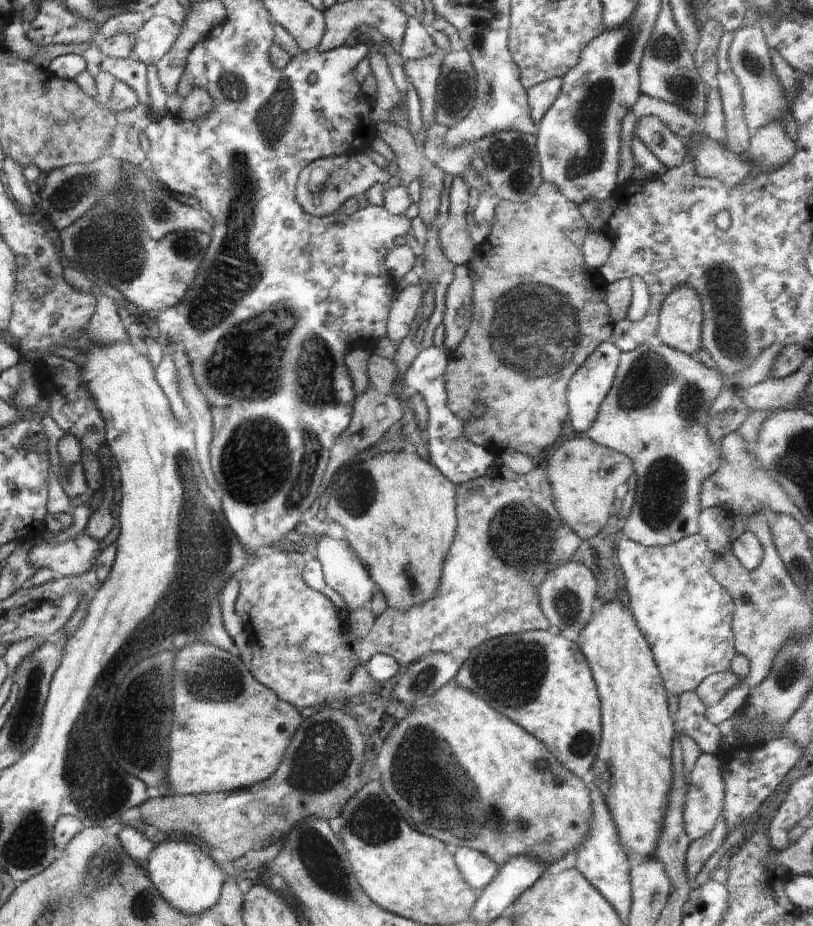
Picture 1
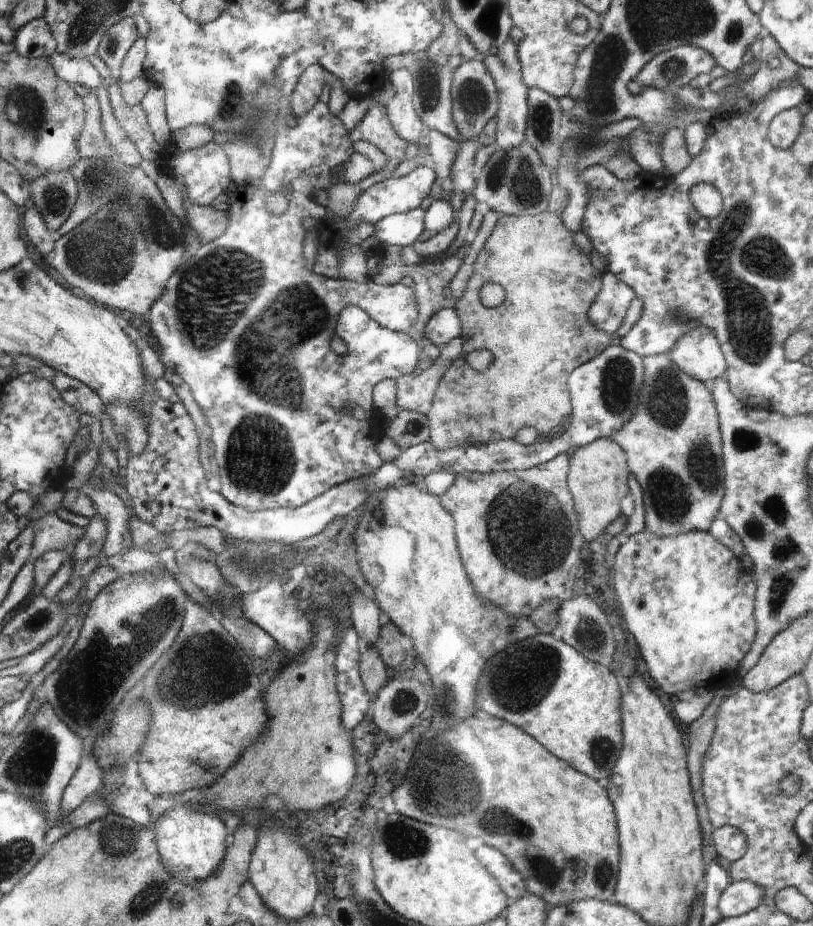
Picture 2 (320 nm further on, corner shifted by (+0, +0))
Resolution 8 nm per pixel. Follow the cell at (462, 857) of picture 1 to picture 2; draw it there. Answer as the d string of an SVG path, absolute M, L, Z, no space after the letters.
M483 845L474 852L474 856L479 864L482 864L482 868L486 868L490 876L494 876L494 880L500 884L502 892L508 896L509 901L516 901L526 894L524 878L518 874L502 852Z

